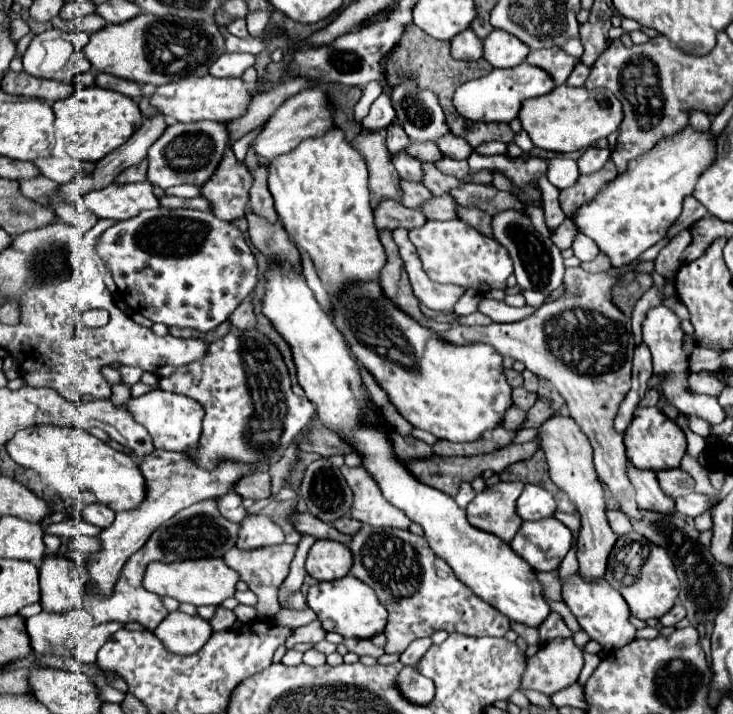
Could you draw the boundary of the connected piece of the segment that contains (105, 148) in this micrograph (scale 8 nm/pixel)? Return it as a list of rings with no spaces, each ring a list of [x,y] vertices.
[[[99,86],[77,90],[73,96],[55,102],[53,112],[55,132],[65,140],[67,154],[83,162],[99,162],[109,152],[125,144],[141,124],[141,112],[135,100]]]

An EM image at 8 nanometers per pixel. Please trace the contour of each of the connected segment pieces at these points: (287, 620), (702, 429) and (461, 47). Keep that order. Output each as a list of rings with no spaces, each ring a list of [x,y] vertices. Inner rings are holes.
[[[307,608],[307,610],[303,610],[303,612],[279,610],[279,612],[277,612],[277,616],[275,616],[275,620],[277,620],[277,624],[279,624],[279,626],[285,626],[285,628],[295,630],[295,628],[299,628],[299,626],[305,626],[305,624],[309,624],[309,622],[317,620],[317,616],[311,612],[311,608]]]
[[[691,416],[689,418],[689,426],[691,426],[691,430],[695,432],[695,434],[699,434],[699,436],[709,436],[709,432],[711,432],[711,428],[709,428],[709,424],[705,422],[705,420],[701,420],[701,418],[695,418],[695,416]]]
[[[467,28],[451,40],[451,52],[455,60],[477,60],[483,56],[481,40]]]

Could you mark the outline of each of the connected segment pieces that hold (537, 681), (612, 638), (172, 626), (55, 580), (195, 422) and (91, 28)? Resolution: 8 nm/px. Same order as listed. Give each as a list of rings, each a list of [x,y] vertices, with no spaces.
[[[557,638],[545,644],[535,656],[527,658],[527,668],[521,678],[521,690],[537,690],[547,696],[553,696],[555,692],[575,684],[581,668],[583,668],[583,652],[575,646],[573,638]]]
[[[575,574],[563,588],[563,602],[571,608],[571,612],[579,620],[579,626],[591,636],[591,640],[599,642],[605,652],[613,652],[635,640],[637,630],[629,622],[629,618],[631,618],[629,606],[625,604],[623,596],[619,592],[615,592],[605,580],[589,584],[579,574]]]
[[[171,612],[153,632],[173,654],[195,654],[213,634],[207,620],[183,612]]]
[[[57,554],[45,556],[39,568],[39,580],[43,610],[67,612],[81,606],[87,580],[83,580],[73,560]]]
[[[155,388],[139,398],[131,398],[127,402],[127,406],[129,406],[129,412],[133,414],[133,418],[149,430],[155,448],[177,450],[177,452],[197,448],[199,436],[201,436],[201,420],[203,420],[205,410],[195,400],[189,400],[189,396],[171,394],[161,388]]]
[[[89,14],[89,16],[85,16],[81,22],[79,22],[79,28],[83,30],[83,32],[87,32],[87,34],[93,34],[93,32],[99,32],[101,28],[105,28],[105,20],[101,18],[101,16],[97,16],[97,14]]]

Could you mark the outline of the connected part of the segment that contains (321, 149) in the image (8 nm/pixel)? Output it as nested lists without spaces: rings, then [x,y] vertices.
[[[333,128],[321,138],[303,140],[295,150],[277,156],[269,166],[269,192],[275,198],[275,210],[279,220],[297,248],[303,248],[329,296],[337,298],[349,286],[357,282],[373,282],[379,280],[381,268],[387,264],[385,248],[379,240],[379,230],[375,228],[373,208],[369,204],[369,188],[367,188],[367,168],[357,150],[345,140],[343,132]]]

